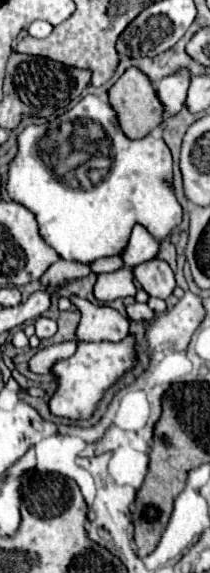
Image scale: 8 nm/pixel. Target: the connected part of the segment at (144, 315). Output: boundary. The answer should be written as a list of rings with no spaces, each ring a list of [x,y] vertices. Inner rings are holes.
[[[135,302],[133,306],[127,306],[127,316],[133,322],[151,322],[155,318],[155,312],[141,302]]]

